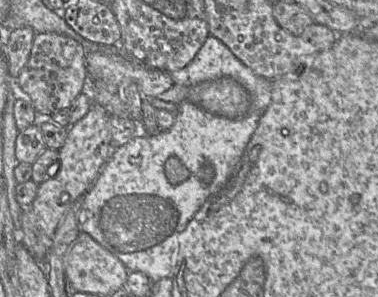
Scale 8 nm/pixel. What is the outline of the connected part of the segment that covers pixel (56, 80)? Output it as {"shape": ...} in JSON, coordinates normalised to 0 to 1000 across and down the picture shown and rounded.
{"shape":[[[95,111],[71,212],[42,266],[63,323],[77,337],[106,397],[132,391],[161,367],[183,367],[204,323],[228,303],[228,182],[217,148],[148,111]]]}

